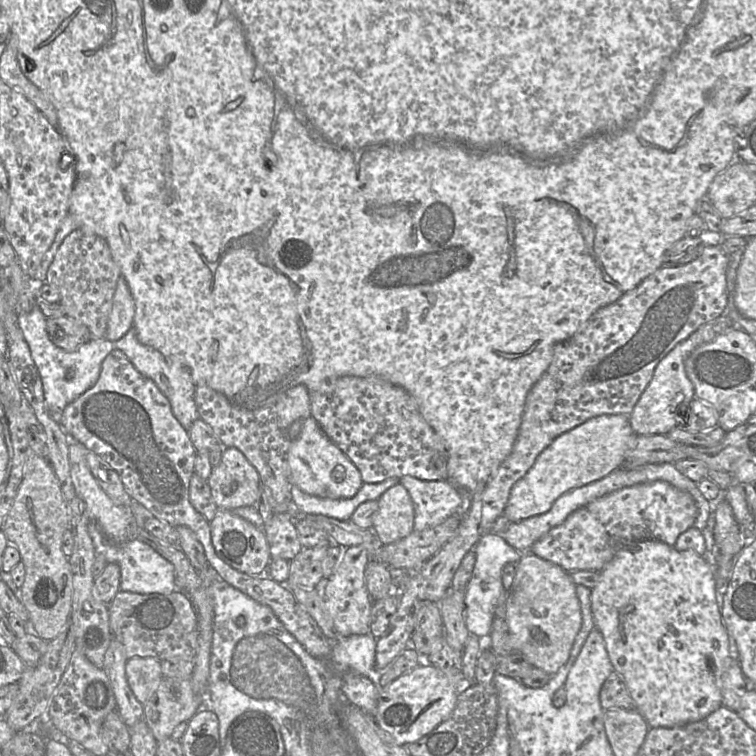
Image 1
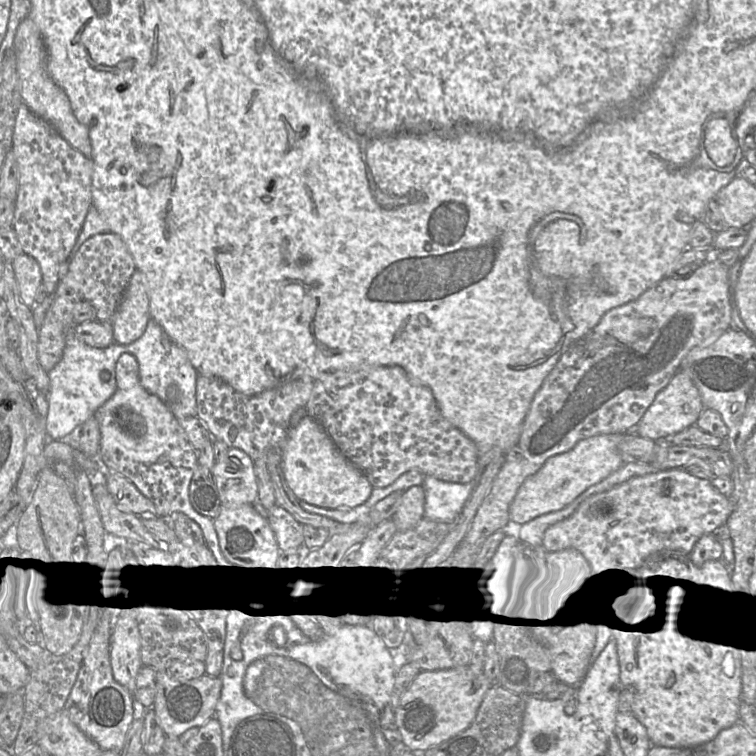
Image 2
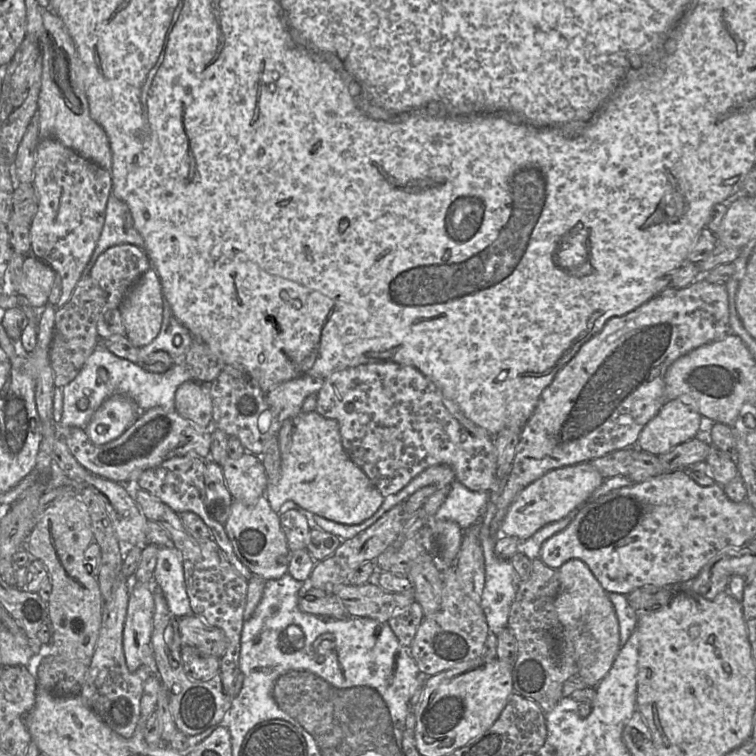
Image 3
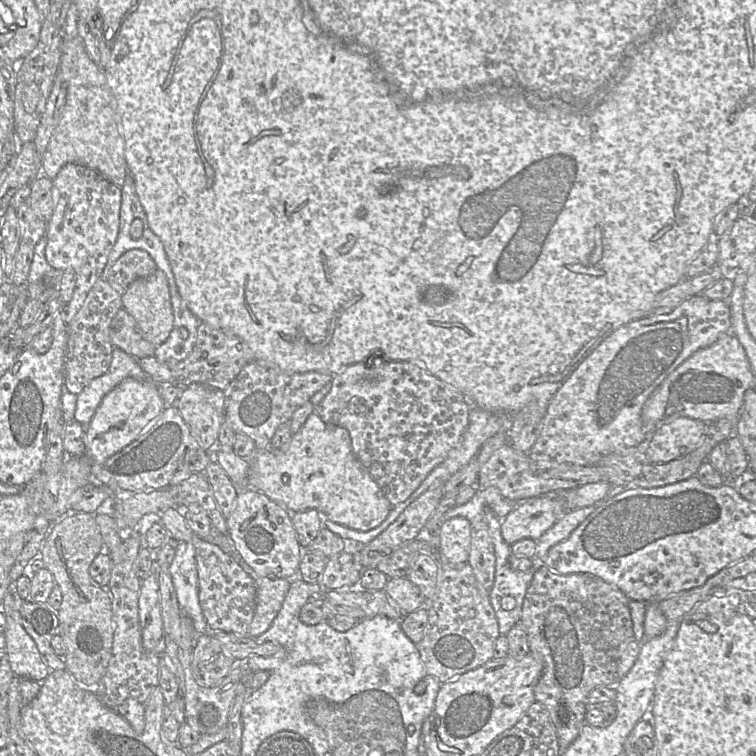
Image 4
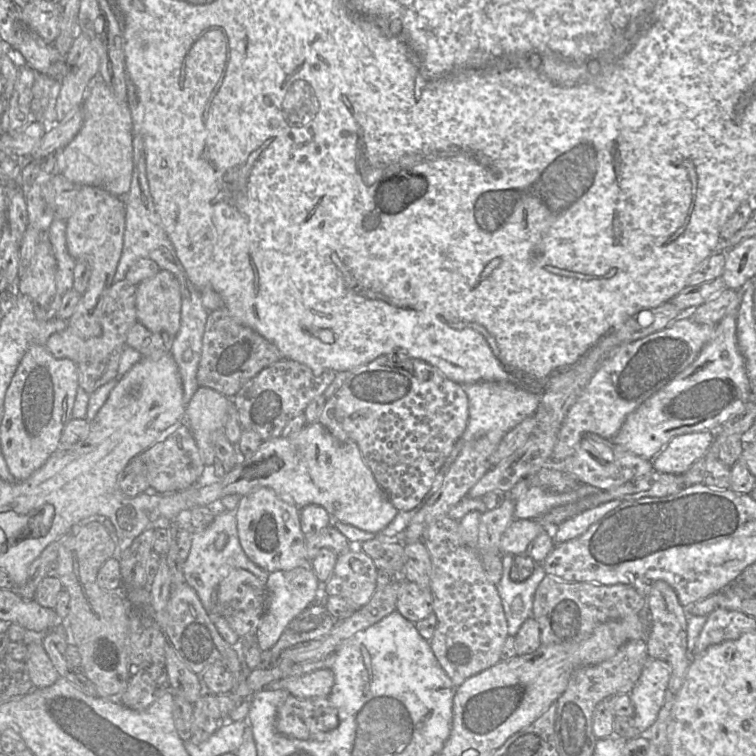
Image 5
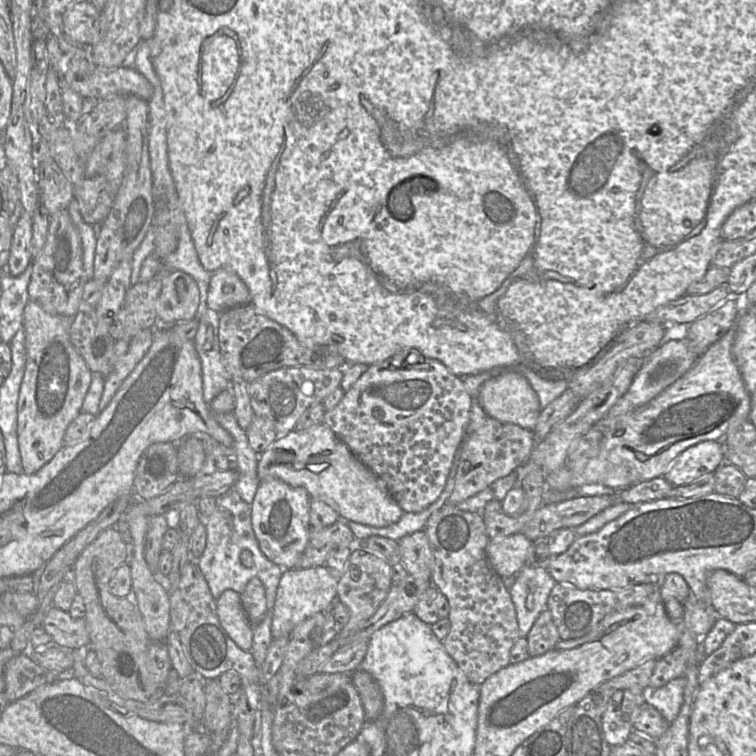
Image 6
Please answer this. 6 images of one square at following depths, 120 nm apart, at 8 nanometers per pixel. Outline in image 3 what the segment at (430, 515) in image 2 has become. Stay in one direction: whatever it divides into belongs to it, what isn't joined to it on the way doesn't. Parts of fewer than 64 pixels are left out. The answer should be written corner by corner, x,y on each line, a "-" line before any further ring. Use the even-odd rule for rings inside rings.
453,481
446,487
449,488
448,495
434,514
433,520
454,521
464,531
479,522
490,503
491,494
473,491
459,481

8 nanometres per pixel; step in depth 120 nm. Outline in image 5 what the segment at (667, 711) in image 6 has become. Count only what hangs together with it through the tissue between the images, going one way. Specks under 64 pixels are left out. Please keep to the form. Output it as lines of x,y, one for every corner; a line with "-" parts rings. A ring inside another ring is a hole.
649,658
645,663
639,680
629,693
635,709
631,725
638,733
646,734
655,722
664,705
671,675
671,666
664,660

